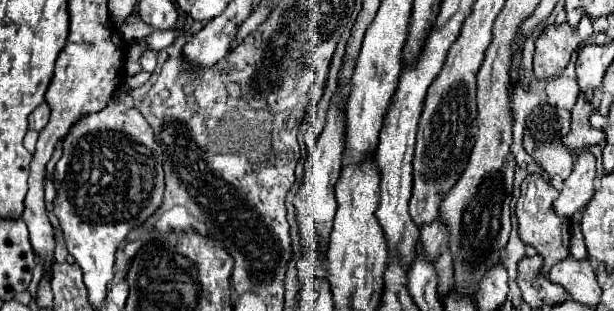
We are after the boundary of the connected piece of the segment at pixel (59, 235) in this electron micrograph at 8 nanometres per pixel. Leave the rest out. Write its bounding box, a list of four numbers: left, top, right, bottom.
[54,230,68,263]

